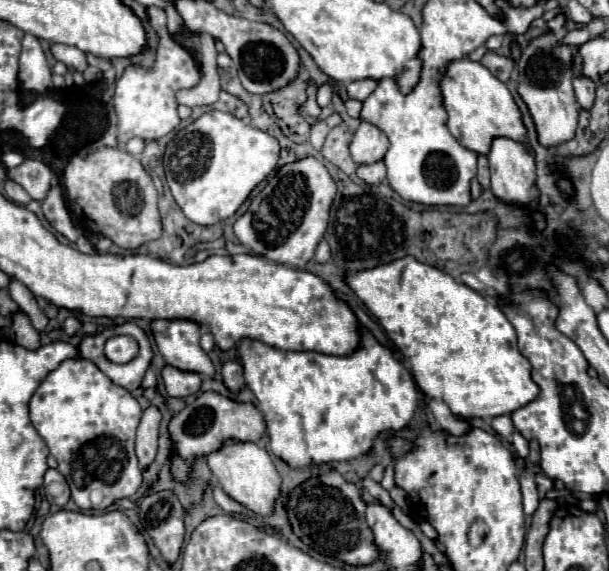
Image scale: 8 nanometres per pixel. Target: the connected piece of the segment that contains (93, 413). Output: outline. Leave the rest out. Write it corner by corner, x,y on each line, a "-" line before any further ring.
81,356
61,362
33,394
29,402
29,418
59,462
57,470
65,476
71,496
81,510
105,510
115,500
131,498
143,484
141,466
135,456
135,430
141,412
139,402
125,388
113,384
111,378
107,378
91,360

